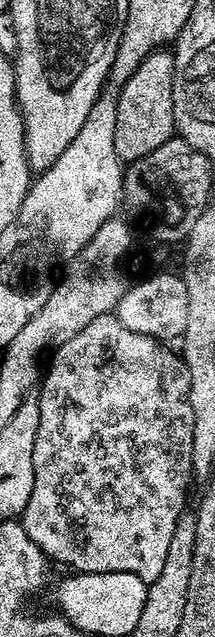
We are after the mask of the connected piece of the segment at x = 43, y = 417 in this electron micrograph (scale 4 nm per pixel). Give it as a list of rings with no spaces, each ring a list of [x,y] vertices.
[[[103,315],[86,322],[76,333],[65,336],[55,346],[56,354],[52,362],[47,362],[46,372],[38,385],[40,397],[35,398],[38,407],[38,427],[34,435],[32,463],[34,465],[34,483],[32,494],[22,512],[22,524],[26,535],[53,562],[61,561],[69,565],[69,570],[78,573],[129,573],[138,575],[145,583],[158,579],[162,563],[166,563],[166,551],[170,547],[170,538],[178,519],[186,511],[184,500],[188,497],[188,477],[193,476],[192,444],[194,443],[194,412],[188,402],[190,375],[181,354],[167,349],[150,335],[130,331],[115,315]]]

